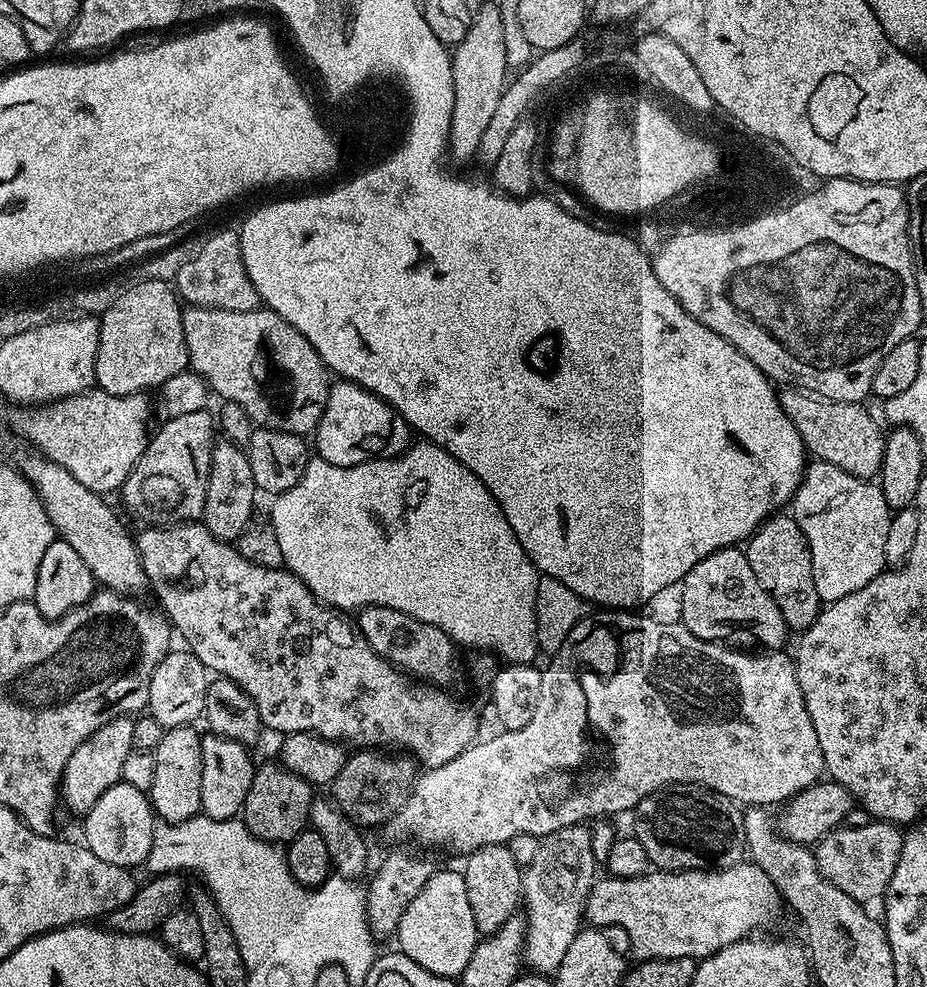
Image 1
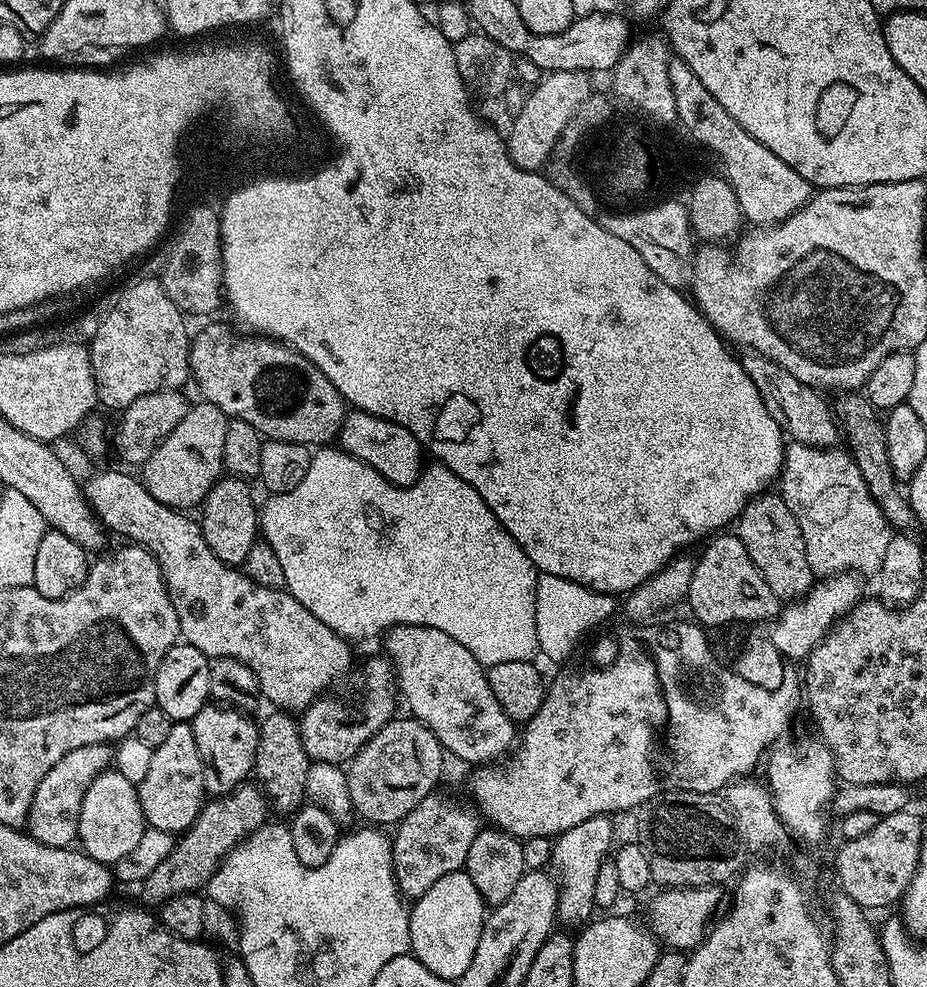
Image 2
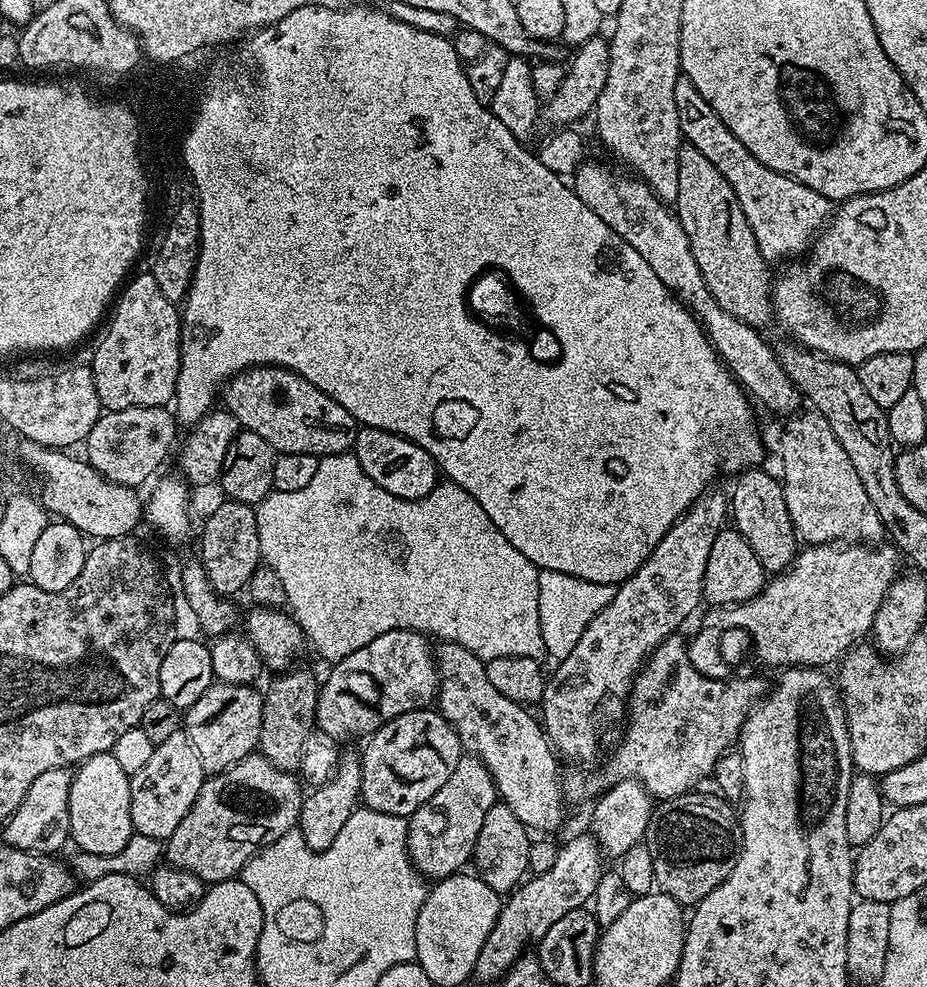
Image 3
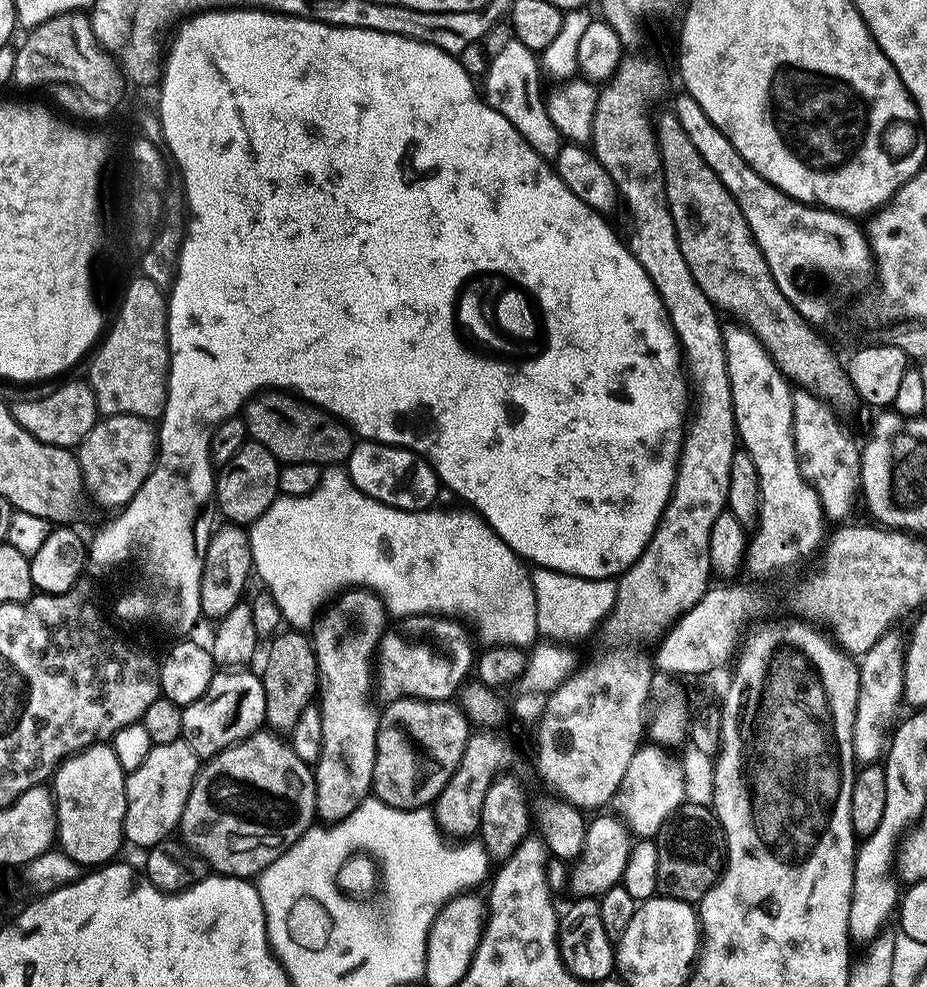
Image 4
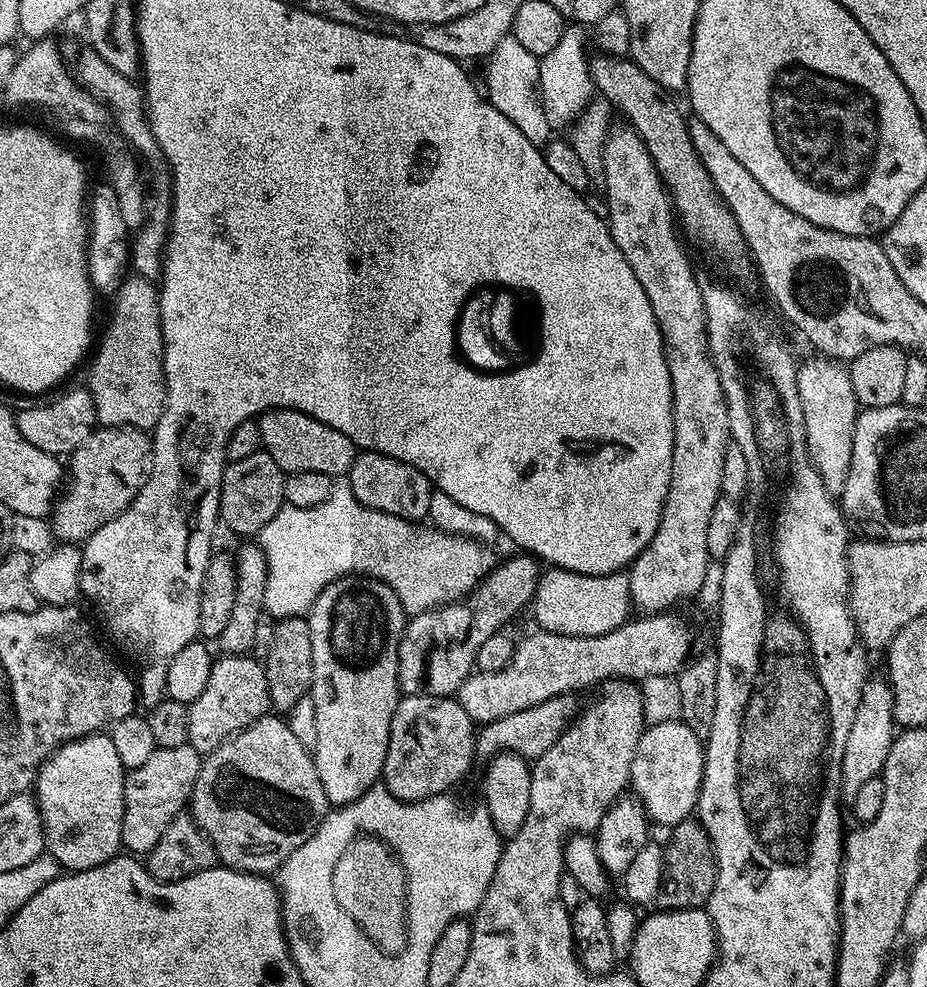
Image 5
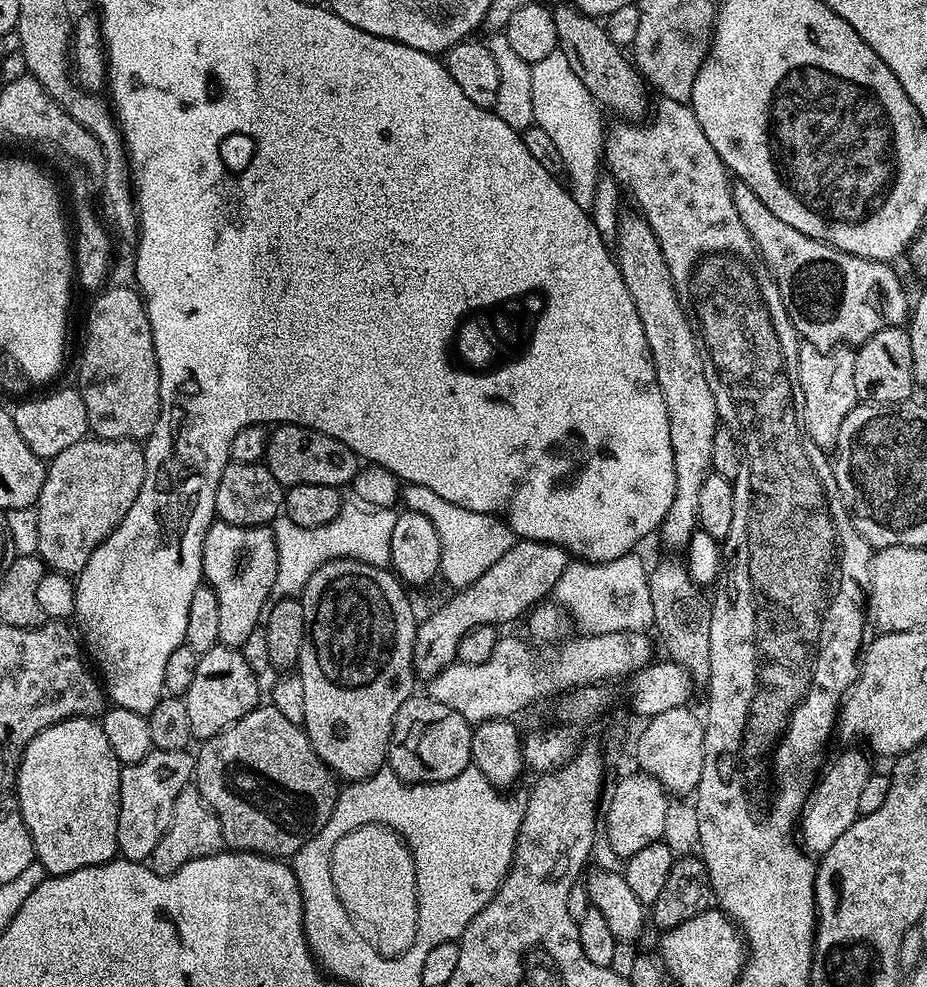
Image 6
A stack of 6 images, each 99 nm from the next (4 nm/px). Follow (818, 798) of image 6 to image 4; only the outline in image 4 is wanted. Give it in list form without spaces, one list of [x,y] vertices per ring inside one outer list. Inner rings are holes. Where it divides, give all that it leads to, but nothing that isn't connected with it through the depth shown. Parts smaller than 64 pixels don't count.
[[[890,630],[882,634],[882,638],[878,638],[878,642],[874,642],[874,646],[870,646],[864,656],[859,657],[860,689],[852,727],[852,745],[856,759],[861,765],[875,764],[885,755],[890,729],[897,719],[896,711],[904,700],[905,651],[905,637],[900,637],[896,630]]]

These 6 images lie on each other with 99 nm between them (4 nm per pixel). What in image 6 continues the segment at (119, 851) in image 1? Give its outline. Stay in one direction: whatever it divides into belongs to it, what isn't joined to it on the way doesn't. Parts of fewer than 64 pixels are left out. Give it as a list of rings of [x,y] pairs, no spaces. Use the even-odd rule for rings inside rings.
[[[75,716],[69,720],[58,722],[46,730],[42,730],[28,743],[26,750],[20,759],[20,769],[16,771],[16,782],[14,785],[14,797],[16,796],[15,807],[20,817],[26,822],[26,830],[30,830],[32,845],[36,851],[35,859],[43,866],[48,876],[61,876],[70,874],[74,870],[82,870],[90,866],[104,864],[108,860],[117,859],[118,849],[116,839],[118,838],[118,810],[120,809],[120,759],[110,750],[110,742],[106,742],[104,725],[99,719],[90,716]]]

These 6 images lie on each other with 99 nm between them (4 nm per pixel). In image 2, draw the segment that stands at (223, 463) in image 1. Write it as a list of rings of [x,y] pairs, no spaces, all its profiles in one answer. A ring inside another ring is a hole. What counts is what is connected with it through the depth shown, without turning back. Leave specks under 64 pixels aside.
[[[221,475],[204,499],[204,513],[198,516],[200,529],[206,538],[206,546],[210,546],[210,550],[214,550],[214,554],[224,564],[243,565],[252,544],[258,540],[258,500],[256,504],[250,485],[252,484],[247,479],[239,476]]]

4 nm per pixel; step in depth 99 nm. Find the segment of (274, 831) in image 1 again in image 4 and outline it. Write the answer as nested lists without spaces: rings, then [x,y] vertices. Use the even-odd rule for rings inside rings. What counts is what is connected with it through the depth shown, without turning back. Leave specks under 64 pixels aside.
[[[284,630],[271,637],[268,648],[268,661],[264,664],[262,679],[266,690],[267,727],[276,734],[291,733],[292,727],[302,718],[308,704],[317,699],[320,687],[320,671],[316,665],[316,649],[303,631]]]

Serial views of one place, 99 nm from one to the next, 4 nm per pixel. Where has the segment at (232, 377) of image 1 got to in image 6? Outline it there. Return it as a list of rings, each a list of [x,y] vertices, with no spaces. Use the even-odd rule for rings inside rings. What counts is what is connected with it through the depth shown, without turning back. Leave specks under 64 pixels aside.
[[[278,424],[269,431],[263,463],[285,489],[299,484],[343,489],[351,485],[362,467],[360,457],[354,450],[350,450],[350,446],[346,446],[346,442],[338,442],[338,438],[330,434],[322,434],[297,424]]]

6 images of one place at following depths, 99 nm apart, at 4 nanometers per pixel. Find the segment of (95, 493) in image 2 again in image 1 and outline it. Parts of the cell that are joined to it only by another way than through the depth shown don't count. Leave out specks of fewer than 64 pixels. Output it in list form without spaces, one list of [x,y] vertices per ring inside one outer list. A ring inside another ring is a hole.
[[[185,522],[183,524],[169,524],[167,526],[144,526],[139,533],[135,533],[136,549],[142,558],[142,570],[148,579],[147,587],[152,588],[154,595],[160,599],[159,607],[165,616],[168,617],[171,627],[175,629],[185,640],[187,651],[193,652],[202,663],[208,667],[209,673],[217,677],[233,680],[254,702],[260,715],[260,723],[265,729],[273,728],[279,734],[290,732],[313,732],[315,736],[321,736],[327,740],[334,740],[337,744],[351,746],[356,750],[403,750],[407,755],[416,761],[417,765],[425,769],[446,766],[446,762],[454,762],[462,750],[466,750],[477,739],[476,731],[480,728],[480,720],[476,712],[468,704],[455,700],[451,691],[434,684],[425,684],[409,678],[399,668],[386,662],[373,650],[370,642],[362,638],[359,628],[343,611],[329,608],[327,604],[316,599],[307,586],[298,579],[295,574],[285,567],[267,568],[248,561],[239,553],[236,546],[229,541],[219,540],[210,534],[210,530],[203,522]]]

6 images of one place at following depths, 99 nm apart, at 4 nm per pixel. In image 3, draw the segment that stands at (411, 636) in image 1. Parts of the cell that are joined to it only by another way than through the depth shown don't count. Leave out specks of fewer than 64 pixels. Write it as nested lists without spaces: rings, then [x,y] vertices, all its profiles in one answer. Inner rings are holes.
[[[441,643],[434,655],[438,665],[438,711],[446,718],[446,722],[458,734],[461,749],[465,753],[477,756],[490,770],[492,783],[499,799],[510,810],[514,810],[514,818],[522,822],[524,827],[536,834],[554,834],[564,824],[564,800],[566,788],[562,783],[562,774],[556,770],[557,753],[548,742],[544,725],[539,719],[531,716],[529,709],[518,702],[510,702],[506,694],[501,694],[490,682],[486,674],[486,663],[470,650],[457,644]]]

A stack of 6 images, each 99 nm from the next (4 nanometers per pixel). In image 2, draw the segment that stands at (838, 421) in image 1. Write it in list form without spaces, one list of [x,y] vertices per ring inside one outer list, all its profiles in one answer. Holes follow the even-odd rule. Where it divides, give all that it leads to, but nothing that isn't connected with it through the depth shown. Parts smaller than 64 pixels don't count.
[[[748,350],[743,355],[739,357],[740,365],[746,370],[746,374],[750,374],[750,382],[758,386],[758,394],[762,394],[762,402],[766,402],[770,418],[774,418],[774,422],[778,422],[780,429],[795,443],[815,448],[831,448],[841,439],[842,432],[838,427],[838,417],[833,405],[827,404],[817,389],[798,382],[798,378],[794,378],[790,370],[782,370],[782,366],[770,362],[770,358],[762,354]]]

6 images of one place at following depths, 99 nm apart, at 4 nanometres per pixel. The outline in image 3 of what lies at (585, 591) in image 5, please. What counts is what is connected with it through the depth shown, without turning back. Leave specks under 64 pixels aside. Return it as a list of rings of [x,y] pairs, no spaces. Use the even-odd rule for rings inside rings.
[[[540,569],[538,574],[538,622],[542,626],[542,642],[546,642],[548,656],[559,662],[574,650],[574,642],[582,638],[582,630],[614,598],[617,585],[586,582],[574,578],[574,574],[562,574],[558,570]]]

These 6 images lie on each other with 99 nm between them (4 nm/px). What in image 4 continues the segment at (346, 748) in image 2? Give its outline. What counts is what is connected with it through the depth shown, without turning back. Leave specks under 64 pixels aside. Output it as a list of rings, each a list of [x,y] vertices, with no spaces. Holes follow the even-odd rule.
[[[406,616],[397,624],[400,625],[389,627],[380,639],[378,659],[374,664],[375,691],[377,688],[388,702],[406,699],[451,701],[474,668],[473,641],[465,625],[442,616]]]

